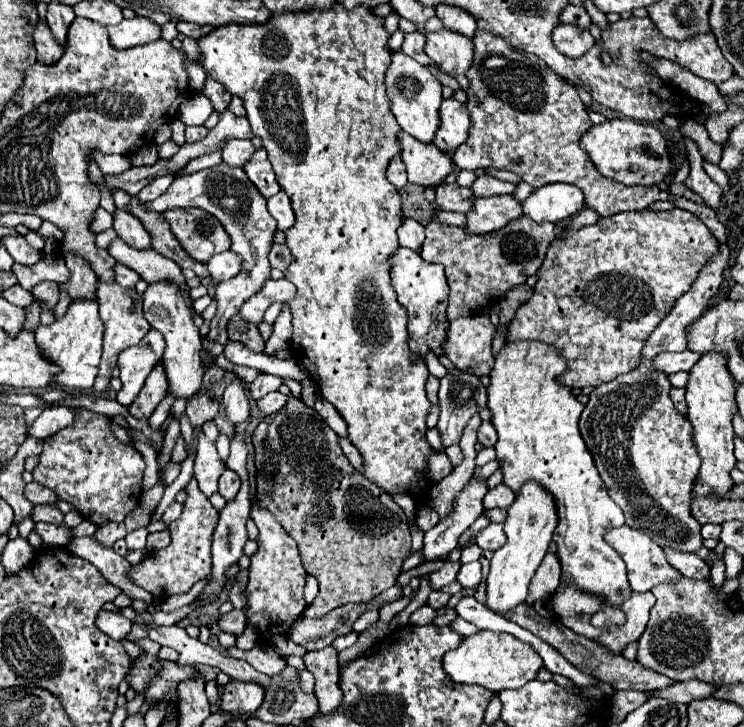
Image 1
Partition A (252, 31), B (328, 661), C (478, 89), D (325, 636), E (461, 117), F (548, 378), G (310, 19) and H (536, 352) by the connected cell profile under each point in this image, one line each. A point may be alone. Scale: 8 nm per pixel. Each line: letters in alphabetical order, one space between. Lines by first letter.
A G
B
C
D
E
F H

